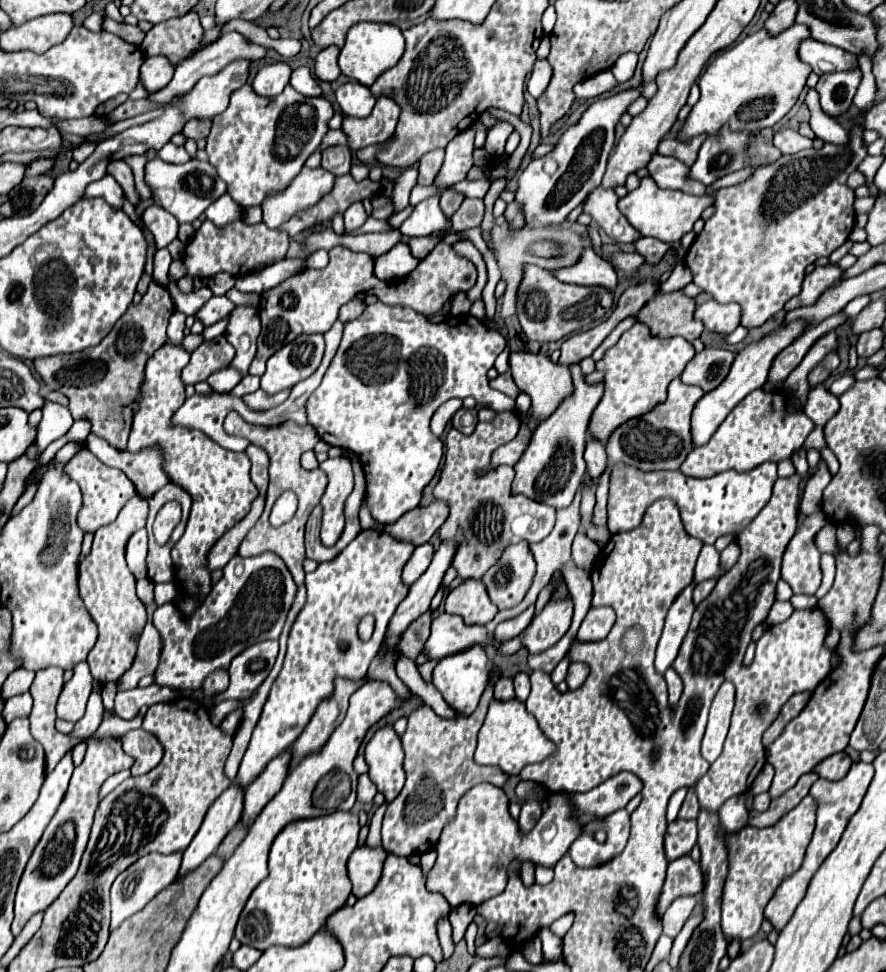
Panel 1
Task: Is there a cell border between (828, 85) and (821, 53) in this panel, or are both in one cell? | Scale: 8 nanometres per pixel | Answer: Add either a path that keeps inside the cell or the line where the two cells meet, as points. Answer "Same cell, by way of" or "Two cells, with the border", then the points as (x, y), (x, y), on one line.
Two cells, with the border (819, 76), (827, 73), (834, 73), (844, 71), (847, 69), (852, 69), (852, 66), (858, 66)

